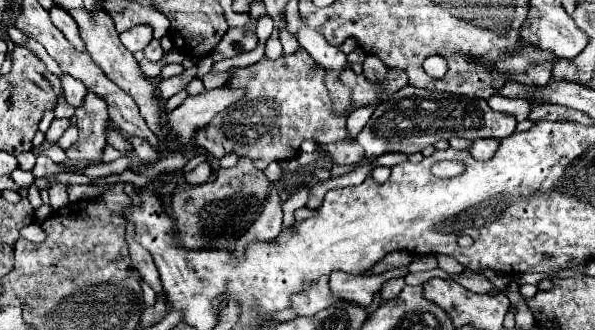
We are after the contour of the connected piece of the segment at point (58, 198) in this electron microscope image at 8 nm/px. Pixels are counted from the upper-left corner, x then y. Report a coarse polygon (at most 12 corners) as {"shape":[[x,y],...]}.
{"shape":[[55,183],[49,189],[53,209],[61,209],[69,203],[67,185]]}

